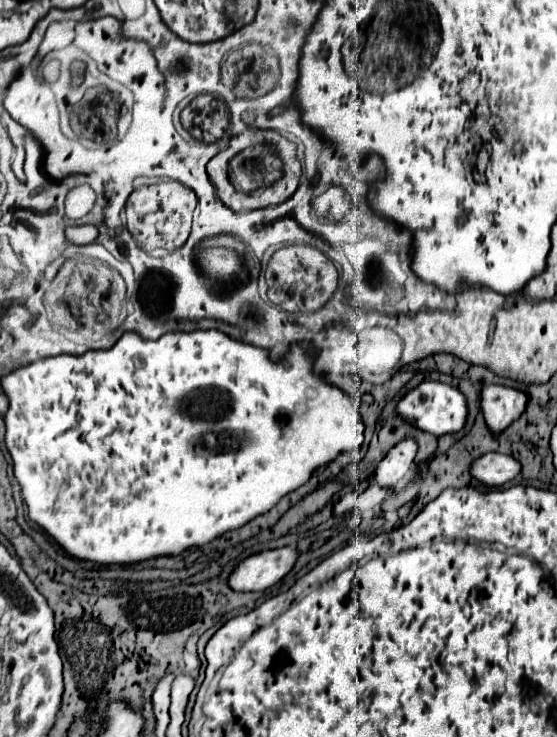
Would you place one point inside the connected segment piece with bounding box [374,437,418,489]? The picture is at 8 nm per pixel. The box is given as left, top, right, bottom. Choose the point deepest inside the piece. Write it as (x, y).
(394, 467)

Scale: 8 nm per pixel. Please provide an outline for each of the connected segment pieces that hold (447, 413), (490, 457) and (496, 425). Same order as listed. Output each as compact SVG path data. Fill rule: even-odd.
M424 381L418 387L414 387L400 403L398 413L404 419L410 419L418 429L428 431L432 435L446 435L446 433L458 433L464 429L468 419L468 401L462 391L448 383L436 383L436 381Z
M488 453L472 463L472 475L484 485L498 487L506 481L512 481L522 473L522 465L518 459L502 453Z
M486 385L482 391L482 411L488 427L492 431L504 431L514 423L526 409L528 395L514 387L504 385Z

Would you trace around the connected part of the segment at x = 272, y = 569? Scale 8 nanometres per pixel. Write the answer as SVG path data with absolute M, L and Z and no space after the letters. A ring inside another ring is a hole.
M296 547L262 551L242 561L228 583L234 591L264 591L282 581L298 561Z

